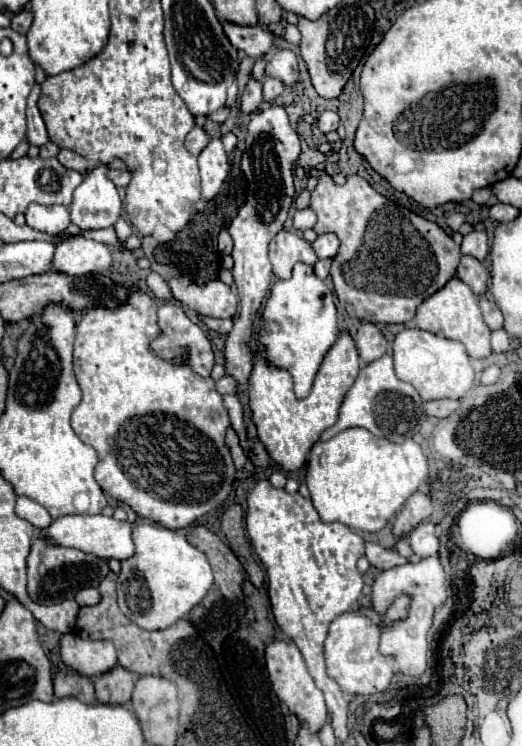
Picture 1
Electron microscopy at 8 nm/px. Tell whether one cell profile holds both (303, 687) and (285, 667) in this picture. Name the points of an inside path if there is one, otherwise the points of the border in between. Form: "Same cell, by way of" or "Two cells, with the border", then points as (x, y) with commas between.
Same cell, by way of (291, 682)

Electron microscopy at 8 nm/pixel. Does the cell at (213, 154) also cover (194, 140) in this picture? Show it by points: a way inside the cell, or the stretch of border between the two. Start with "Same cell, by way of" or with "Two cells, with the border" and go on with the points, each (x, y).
Two cells, with the border (198, 157), (199, 154), (205, 149), (205, 146), (207, 146), (207, 144), (212, 139)

